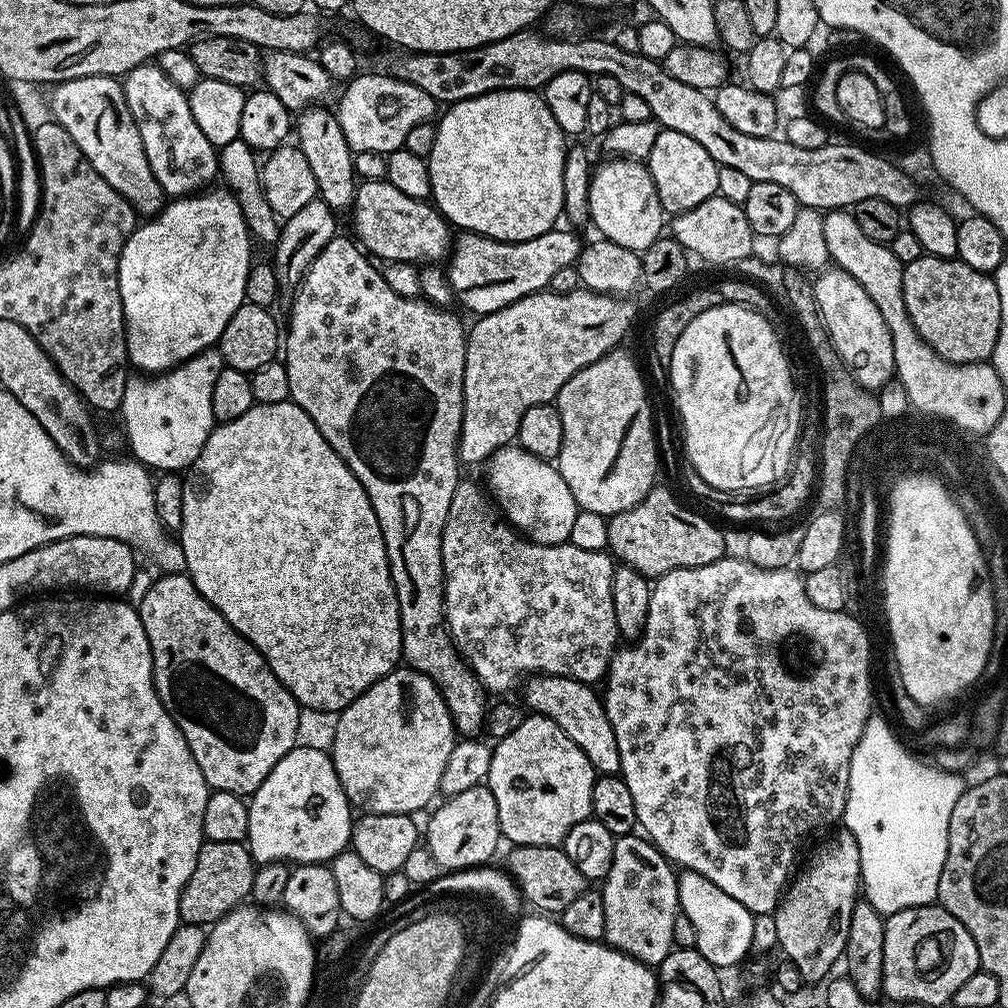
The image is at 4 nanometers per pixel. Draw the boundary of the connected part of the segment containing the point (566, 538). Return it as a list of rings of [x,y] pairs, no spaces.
[[[505,446],[490,457],[487,468],[487,487],[505,520],[517,532],[535,544],[569,543],[578,505],[555,463],[540,460],[519,446]]]

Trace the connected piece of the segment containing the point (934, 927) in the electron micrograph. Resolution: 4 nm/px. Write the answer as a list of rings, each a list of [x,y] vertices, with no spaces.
[[[921,906],[891,913],[884,922],[883,995],[904,1004],[945,1004],[974,973],[981,971],[974,938],[944,908]]]

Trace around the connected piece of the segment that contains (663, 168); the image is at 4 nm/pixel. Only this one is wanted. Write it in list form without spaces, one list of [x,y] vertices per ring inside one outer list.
[[[669,128],[660,131],[658,142],[654,142],[654,150],[650,150],[646,163],[665,213],[685,212],[698,206],[698,202],[706,202],[706,198],[717,195],[718,166],[714,158],[710,158],[694,138],[686,138],[686,134],[678,134]]]

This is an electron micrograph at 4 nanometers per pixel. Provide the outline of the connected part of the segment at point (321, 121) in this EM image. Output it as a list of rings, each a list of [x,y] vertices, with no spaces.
[[[309,106],[299,113],[298,119],[294,124],[294,136],[297,136],[298,146],[302,150],[302,154],[306,154],[306,162],[310,162],[310,170],[314,174],[314,182],[319,199],[326,202],[326,206],[330,206],[334,210],[340,208],[351,209],[353,207],[357,181],[354,179],[352,171],[353,150],[346,142],[346,134],[342,134],[342,126],[337,122],[335,115],[331,111],[326,112],[322,106]]]

